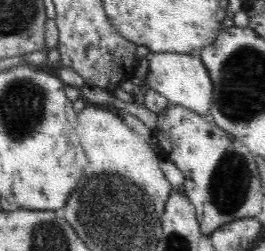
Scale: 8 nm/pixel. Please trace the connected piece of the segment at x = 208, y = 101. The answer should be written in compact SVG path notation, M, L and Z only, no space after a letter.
M157 52L148 57L148 70L145 84L164 96L169 104L183 106L193 112L207 117L212 106L214 86L207 67L198 53L179 54L175 52Z

